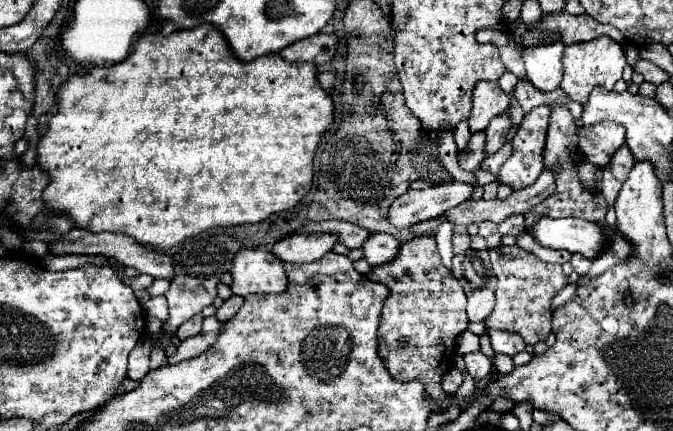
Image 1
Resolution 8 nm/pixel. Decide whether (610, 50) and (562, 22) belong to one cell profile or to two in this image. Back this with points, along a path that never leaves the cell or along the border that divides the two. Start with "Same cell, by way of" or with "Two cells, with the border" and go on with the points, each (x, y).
Two cells, with the border (565, 46), (585, 43), (604, 35), (623, 44)

